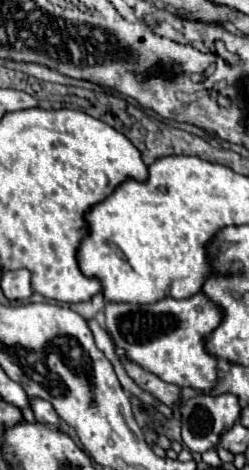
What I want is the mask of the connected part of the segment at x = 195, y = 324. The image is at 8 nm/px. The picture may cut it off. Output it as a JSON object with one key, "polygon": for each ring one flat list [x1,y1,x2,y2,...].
{"polygon":[[203,293,189,299,161,299,151,305,107,303,103,309,105,331,115,347,123,349,127,359,141,369,177,387,207,391,217,381,217,361,205,349,205,337,221,323,221,309]]}

